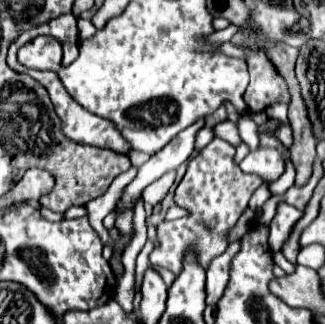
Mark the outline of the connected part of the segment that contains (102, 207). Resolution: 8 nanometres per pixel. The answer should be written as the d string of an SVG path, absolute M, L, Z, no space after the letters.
M131 167L129 171L121 173L119 177L115 177L113 185L109 187L109 191L103 195L103 197L97 197L93 201L89 201L85 207L87 207L87 217L91 221L91 225L95 227L95 231L98 233L103 245L109 245L112 251L115 250L115 241L109 235L108 230L103 227L103 219L107 213L111 213L115 209L115 201L119 199L119 193L121 189L137 175L137 167Z

